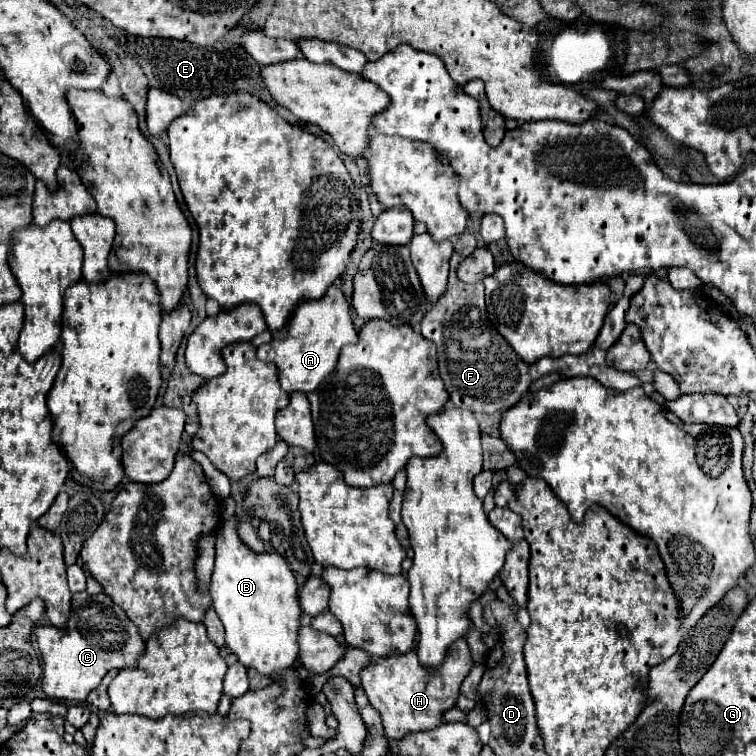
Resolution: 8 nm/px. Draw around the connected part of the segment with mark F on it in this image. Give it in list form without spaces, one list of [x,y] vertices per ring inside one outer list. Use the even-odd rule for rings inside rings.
[[[465,232],[455,240],[449,284],[447,290],[439,296],[439,300],[431,306],[427,316],[421,322],[421,334],[437,346],[439,372],[451,396],[451,404],[459,408],[469,408],[473,412],[495,414],[509,410],[509,406],[517,404],[521,396],[529,390],[529,384],[539,376],[559,370],[563,376],[591,376],[601,384],[607,384],[617,390],[629,390],[641,386],[643,382],[633,374],[621,374],[605,366],[605,358],[543,358],[537,364],[523,362],[511,346],[507,346],[505,338],[495,330],[495,326],[487,318],[483,284],[463,284],[457,278],[457,266],[463,258],[467,258],[477,246],[473,234]],[[457,336],[457,338],[455,338]]]

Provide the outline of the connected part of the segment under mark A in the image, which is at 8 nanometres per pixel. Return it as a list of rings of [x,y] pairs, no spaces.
[[[333,286],[325,298],[303,302],[297,306],[295,314],[289,320],[287,330],[279,330],[273,334],[273,340],[269,344],[263,344],[257,348],[257,358],[263,362],[273,362],[279,368],[279,382],[281,388],[291,392],[313,392],[337,366],[339,352],[345,344],[355,344],[357,332],[353,328],[351,316],[349,316],[349,304],[343,296],[343,292]]]

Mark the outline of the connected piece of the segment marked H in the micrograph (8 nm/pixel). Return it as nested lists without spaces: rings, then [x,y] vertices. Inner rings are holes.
[[[461,640],[461,648],[457,648],[461,658],[453,658],[457,670],[445,670],[445,676],[431,676],[419,660],[417,652],[405,654],[405,658],[393,658],[393,662],[375,662],[375,666],[367,666],[361,672],[363,690],[369,698],[369,704],[379,712],[383,722],[383,736],[387,740],[403,740],[407,734],[433,730],[443,724],[443,712],[457,706],[459,688],[465,676],[471,670],[471,656],[467,642]]]

